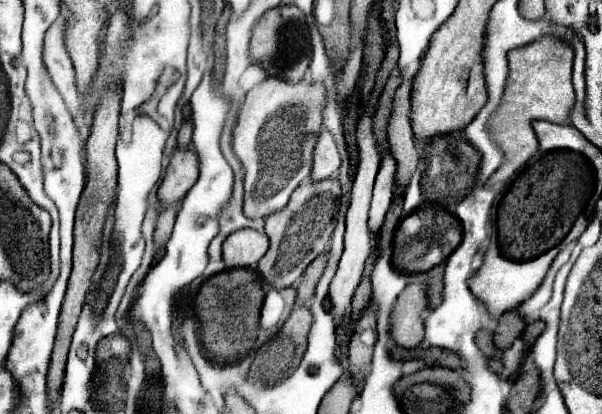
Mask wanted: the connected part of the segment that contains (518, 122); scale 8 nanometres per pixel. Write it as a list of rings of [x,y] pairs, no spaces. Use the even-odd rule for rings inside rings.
[[[542,36],[538,42],[512,50],[508,54],[508,62],[510,62],[510,76],[508,76],[504,100],[490,122],[492,138],[504,150],[506,162],[498,168],[498,172],[490,176],[490,184],[512,178],[512,174],[522,164],[526,164],[530,156],[538,152],[538,138],[534,134],[532,120],[550,120],[550,122],[568,124],[576,100],[572,88],[574,50],[568,42],[556,36]]]

